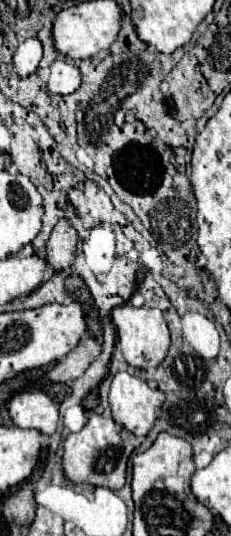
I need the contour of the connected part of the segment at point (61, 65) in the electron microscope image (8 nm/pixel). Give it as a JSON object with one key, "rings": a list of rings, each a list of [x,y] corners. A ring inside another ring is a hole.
{"rings":[[[58,59],[52,65],[52,73],[50,73],[50,79],[48,79],[50,93],[54,93],[54,95],[70,95],[80,87],[80,83],[82,83],[82,75],[70,61]]]}

